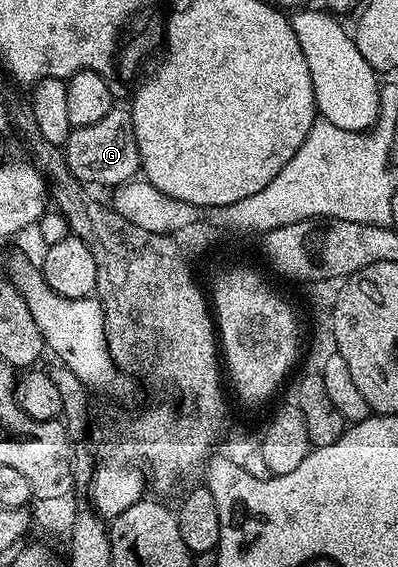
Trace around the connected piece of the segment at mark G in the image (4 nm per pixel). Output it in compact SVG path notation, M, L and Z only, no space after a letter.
M116 106L111 112L104 114L100 122L73 129L64 145L64 159L70 173L86 186L117 186L135 179L139 175L142 159L129 111L125 107Z

